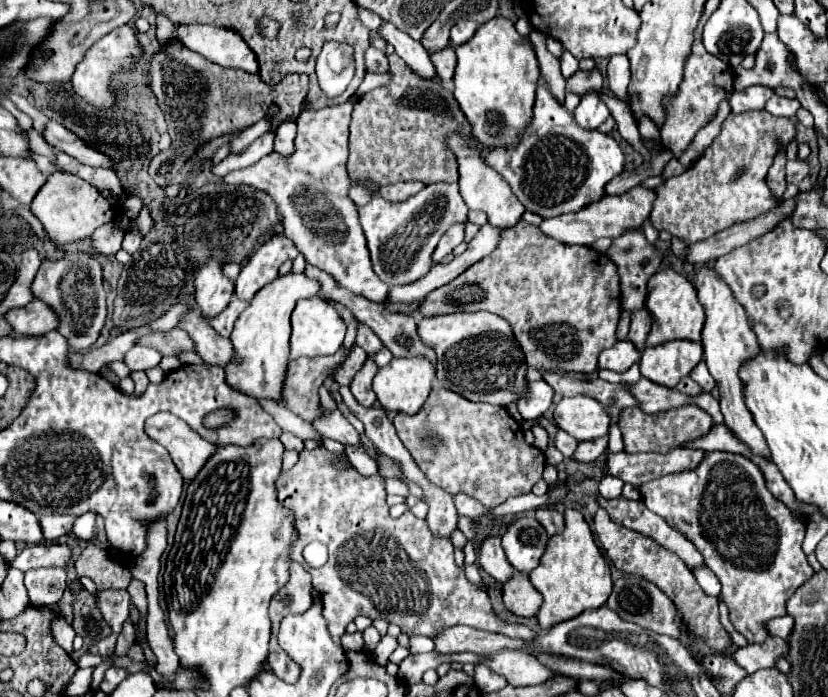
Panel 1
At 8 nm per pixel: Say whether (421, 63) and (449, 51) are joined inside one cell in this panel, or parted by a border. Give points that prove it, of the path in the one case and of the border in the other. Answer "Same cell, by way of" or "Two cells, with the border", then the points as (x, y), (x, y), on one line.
Two cells, with the border (430, 53), (431, 60), (435, 65), (437, 74), (439, 75), (440, 83)

